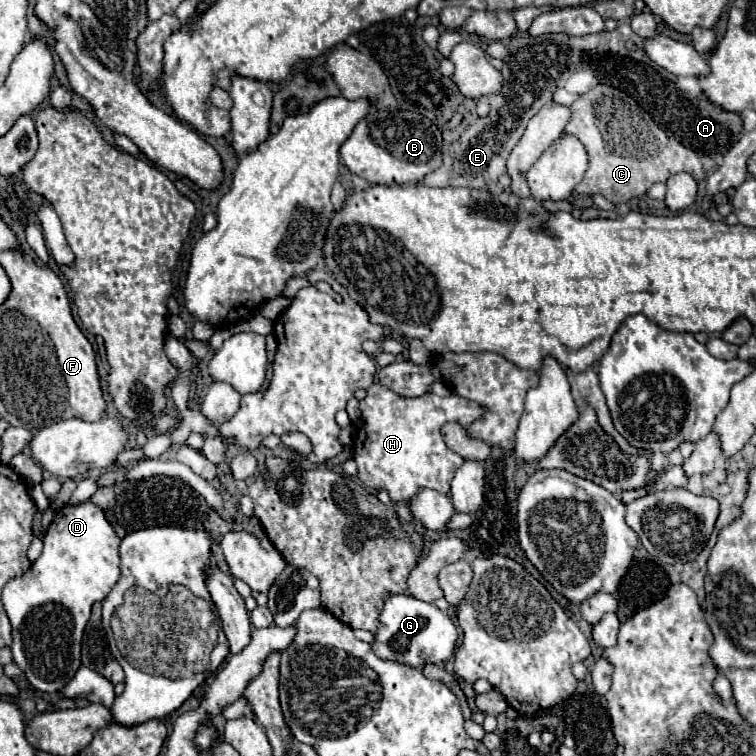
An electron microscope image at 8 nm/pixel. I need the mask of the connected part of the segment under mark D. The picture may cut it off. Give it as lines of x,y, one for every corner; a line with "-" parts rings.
91,501
65,505
55,511
55,517
43,537
43,553
31,569
17,579
11,579
3,589
3,605
13,625
13,661
23,669
27,681
43,691
61,691
81,665
81,637
91,617
91,605
103,601
119,579
119,543
121,539
105,519
103,509

